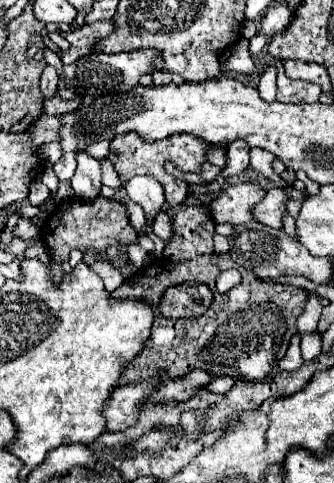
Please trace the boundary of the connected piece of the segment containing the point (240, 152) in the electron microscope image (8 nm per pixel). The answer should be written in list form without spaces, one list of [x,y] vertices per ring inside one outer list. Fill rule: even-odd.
[[[234,140],[228,146],[228,158],[226,158],[226,166],[222,168],[222,176],[224,178],[232,178],[242,174],[248,168],[248,144],[244,144],[244,140]]]

